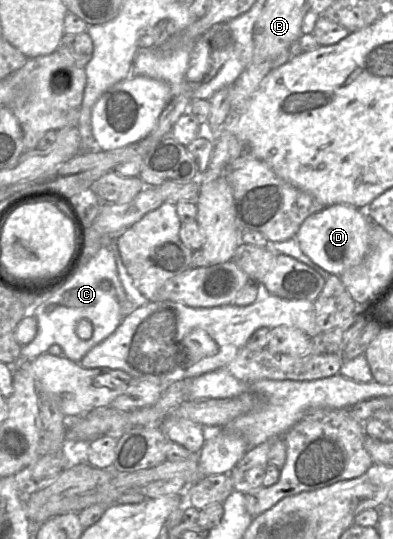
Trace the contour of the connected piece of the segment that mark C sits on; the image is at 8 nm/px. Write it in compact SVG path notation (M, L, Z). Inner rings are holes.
M104 246L66 283L47 293L47 300L32 310L38 331L30 343L21 347L21 360L32 360L45 354L55 344L62 349L65 358L79 363L92 348L119 327L123 319L123 307L116 297L119 291L122 291L122 284L115 255L110 246ZM81 320L90 321L93 327L93 334L87 340L80 339L76 333L76 326Z

